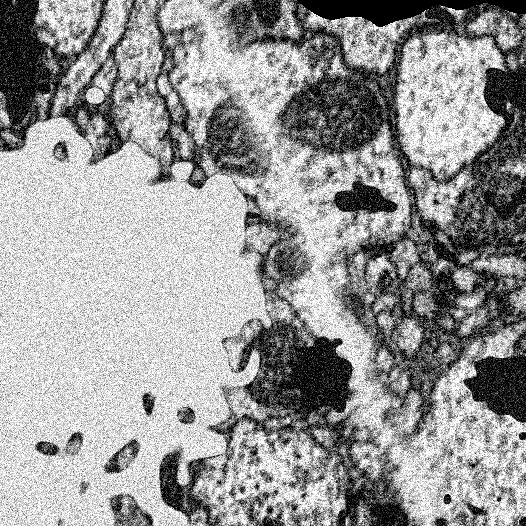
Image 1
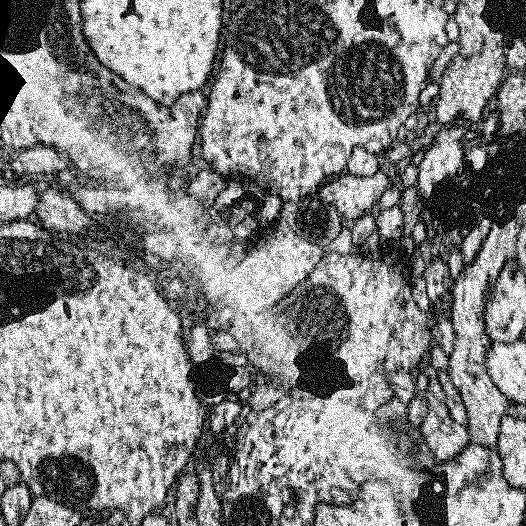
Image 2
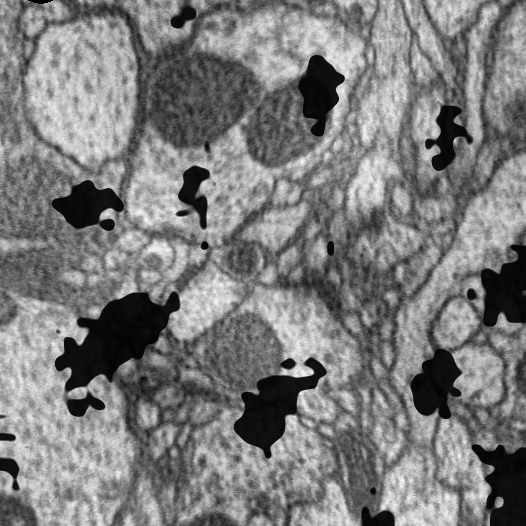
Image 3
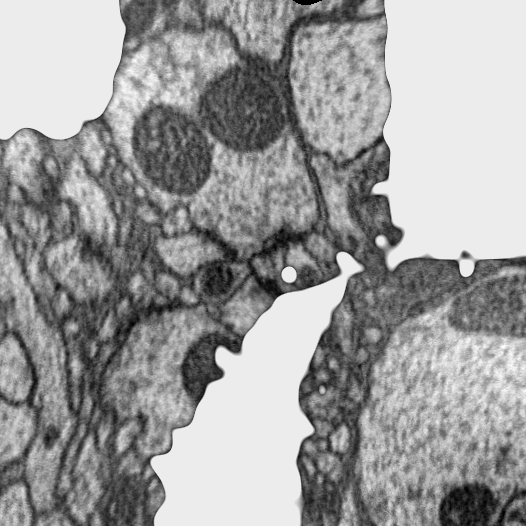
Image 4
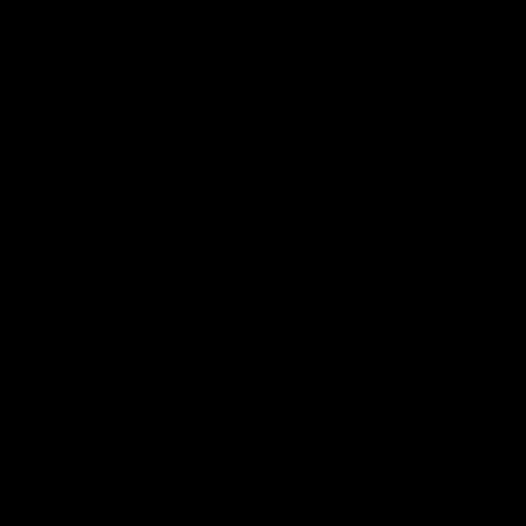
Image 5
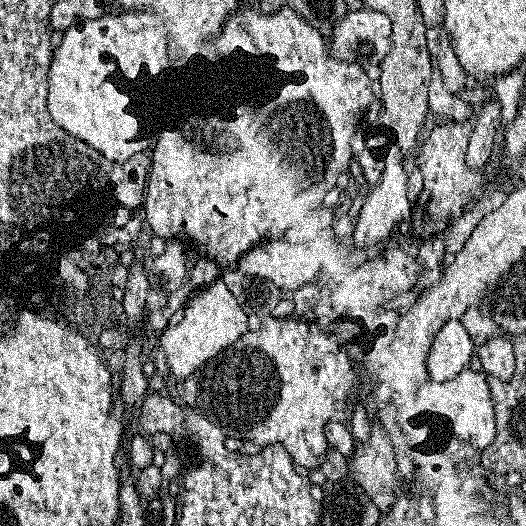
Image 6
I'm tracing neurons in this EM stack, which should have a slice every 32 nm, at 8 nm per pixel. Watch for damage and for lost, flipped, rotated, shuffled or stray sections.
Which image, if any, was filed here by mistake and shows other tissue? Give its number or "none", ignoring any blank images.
none

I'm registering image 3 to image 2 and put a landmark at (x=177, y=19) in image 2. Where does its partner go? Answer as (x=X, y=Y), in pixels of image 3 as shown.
(x=105, y=82)

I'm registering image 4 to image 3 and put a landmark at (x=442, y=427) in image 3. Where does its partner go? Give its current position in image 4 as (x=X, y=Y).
(x=23, y=498)

